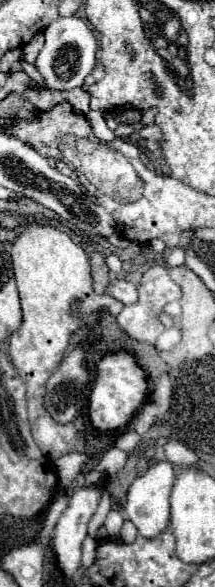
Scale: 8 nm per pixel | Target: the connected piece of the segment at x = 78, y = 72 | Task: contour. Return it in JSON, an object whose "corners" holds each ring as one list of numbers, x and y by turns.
{"corners":[[79,16,71,18,57,18,51,26,45,28,45,44,35,60,35,68,41,74,41,82,31,80,29,88,33,90,71,90,83,84,85,76,91,74,95,68,95,50,97,40,93,30,87,26,87,22]]}

